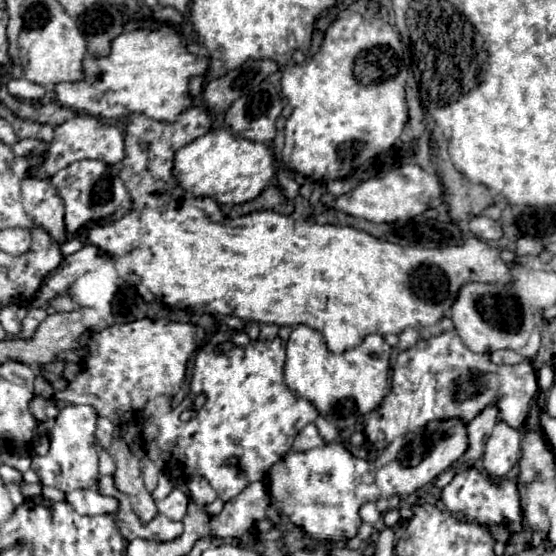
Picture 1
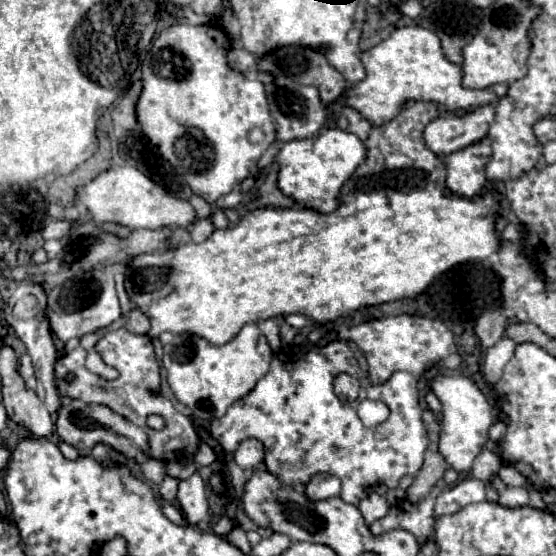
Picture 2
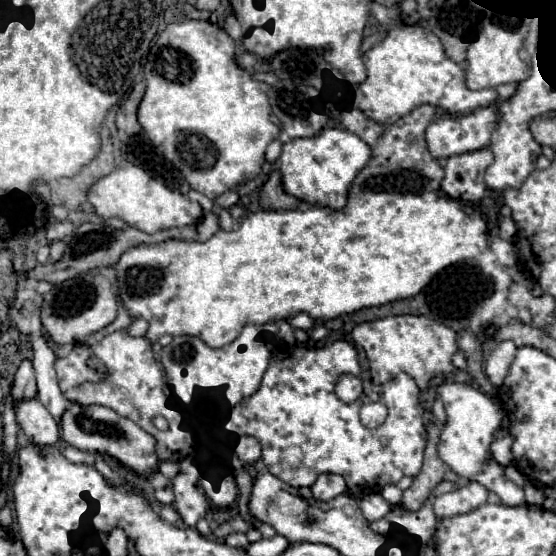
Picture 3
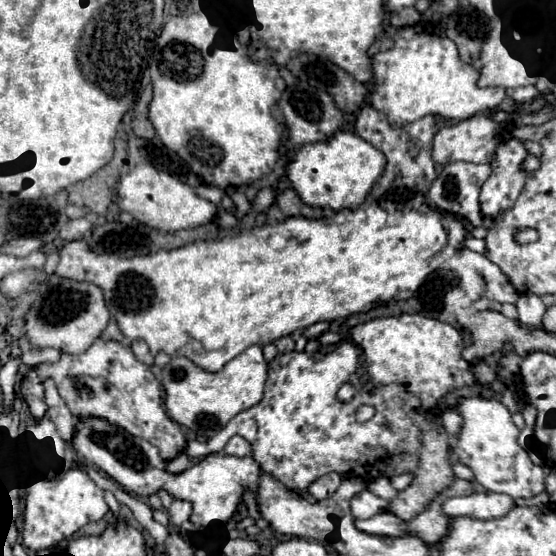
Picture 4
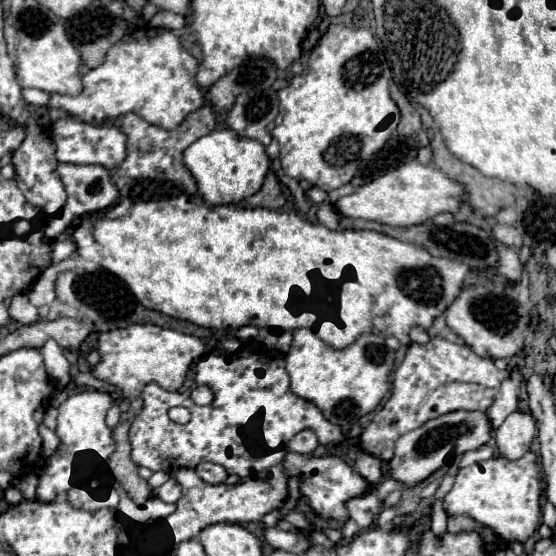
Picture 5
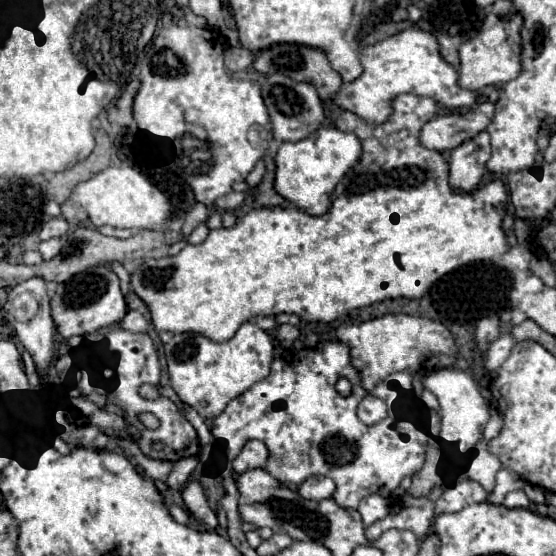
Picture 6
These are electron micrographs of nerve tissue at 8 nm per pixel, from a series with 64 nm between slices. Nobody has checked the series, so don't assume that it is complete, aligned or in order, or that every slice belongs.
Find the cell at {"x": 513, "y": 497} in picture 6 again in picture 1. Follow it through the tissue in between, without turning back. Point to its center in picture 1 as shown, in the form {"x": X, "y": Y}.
{"x": 72, "y": 463}

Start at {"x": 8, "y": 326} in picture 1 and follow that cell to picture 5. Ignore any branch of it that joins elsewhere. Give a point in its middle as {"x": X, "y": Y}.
{"x": 21, "y": 310}

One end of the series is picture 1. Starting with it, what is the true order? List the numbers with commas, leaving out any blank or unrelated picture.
1, 4, 5, 3, 2, 6

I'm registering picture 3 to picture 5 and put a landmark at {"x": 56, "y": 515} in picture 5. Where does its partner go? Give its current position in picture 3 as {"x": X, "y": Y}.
{"x": 503, "y": 519}

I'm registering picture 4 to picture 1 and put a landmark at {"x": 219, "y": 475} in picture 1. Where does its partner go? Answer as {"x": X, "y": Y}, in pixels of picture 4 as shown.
{"x": 313, "y": 471}

